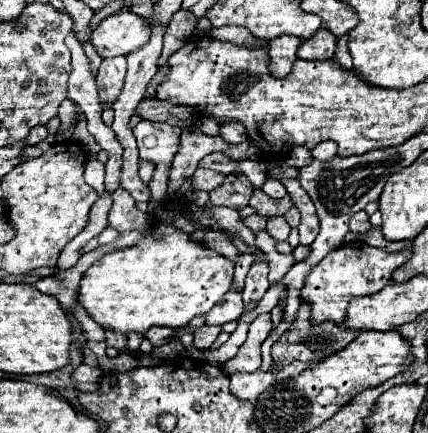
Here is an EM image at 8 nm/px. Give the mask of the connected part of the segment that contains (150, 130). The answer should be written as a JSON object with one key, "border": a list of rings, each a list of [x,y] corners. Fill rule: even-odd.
{"border":[[[140,120],[134,126],[134,136],[138,140],[140,158],[154,164],[150,190],[152,200],[160,202],[166,196],[166,172],[170,170],[170,164],[180,146],[180,128],[162,122]]]}

